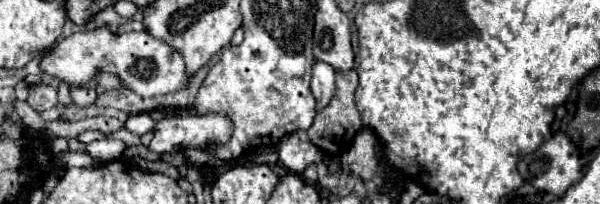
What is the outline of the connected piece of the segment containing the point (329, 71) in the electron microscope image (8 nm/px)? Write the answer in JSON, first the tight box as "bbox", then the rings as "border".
{"bbox":[310,61,334,111],"border":[[[318,61],[312,67],[312,81],[310,81],[310,91],[316,99],[316,111],[322,111],[328,101],[334,95],[334,69],[330,65],[324,65],[322,61]]]}

